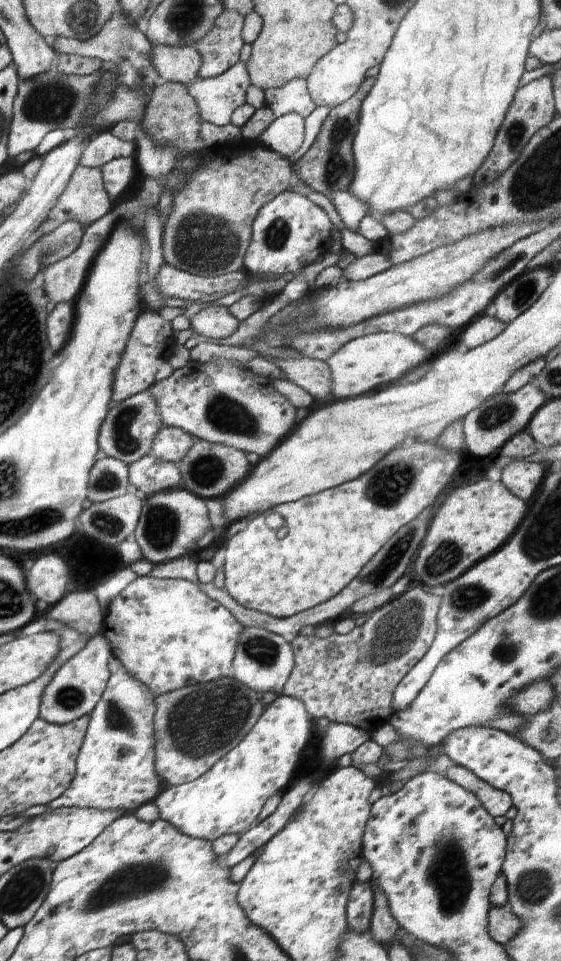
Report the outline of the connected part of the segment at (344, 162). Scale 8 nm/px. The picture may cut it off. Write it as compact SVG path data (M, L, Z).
M366 77L362 84L358 87L356 94L342 102L338 106L331 108L328 116L321 126L321 132L308 151L301 157L296 167L296 172L304 185L309 186L312 190L330 196L334 190L336 192L348 191L352 180L354 180L354 155L352 154L352 142L358 130L358 114L360 114L360 106L372 86L374 86L375 78Z

